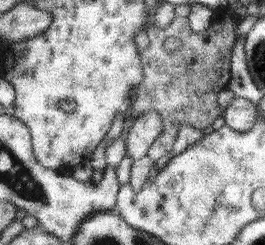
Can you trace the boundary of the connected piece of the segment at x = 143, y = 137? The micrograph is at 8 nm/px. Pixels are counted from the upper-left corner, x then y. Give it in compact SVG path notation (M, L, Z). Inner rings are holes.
M154 110L138 114L131 121L124 141L126 156L135 160L146 155L148 148L162 131L163 124Z

